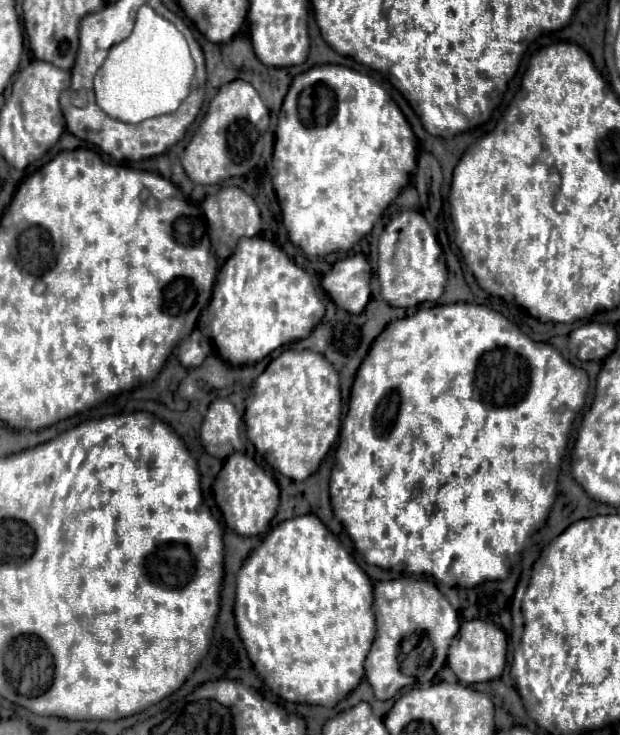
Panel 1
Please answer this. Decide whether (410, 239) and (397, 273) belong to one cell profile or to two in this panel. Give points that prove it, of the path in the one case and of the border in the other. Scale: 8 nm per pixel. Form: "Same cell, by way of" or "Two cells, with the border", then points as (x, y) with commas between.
Same cell, by way of (400, 254)

